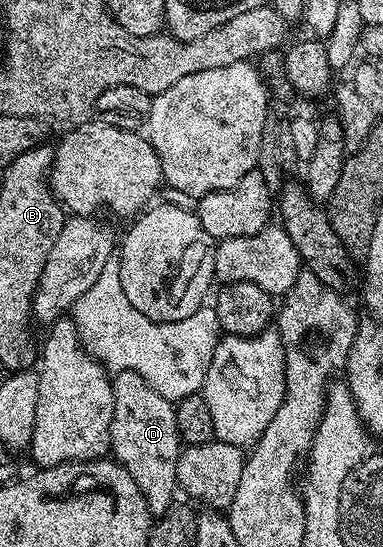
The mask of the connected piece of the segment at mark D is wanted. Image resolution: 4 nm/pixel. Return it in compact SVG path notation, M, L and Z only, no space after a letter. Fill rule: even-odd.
M120 371L113 376L114 385L114 412L112 413L112 425L110 426L110 451L113 458L128 473L132 473L132 481L140 485L140 493L144 493L144 501L148 505L151 516L157 517L175 502L174 491L178 487L176 477L176 465L180 454L180 440L176 429L174 417L175 404L169 399L160 397L144 377L135 371Z

